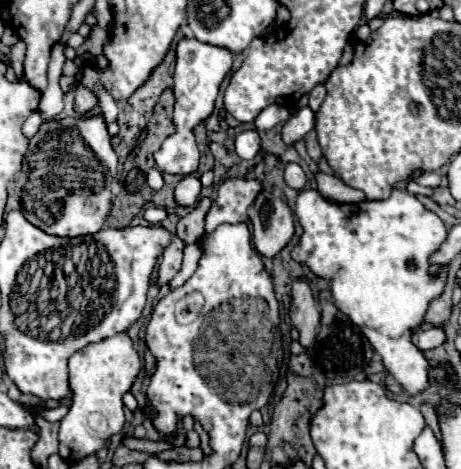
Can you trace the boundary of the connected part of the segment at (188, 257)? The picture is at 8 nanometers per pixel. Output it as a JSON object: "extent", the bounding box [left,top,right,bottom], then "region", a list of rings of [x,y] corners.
{"extent":[170,240,202,288],"region":[[[196,240],[196,242],[192,242],[192,244],[186,244],[186,248],[184,248],[182,270],[170,280],[170,288],[178,288],[178,286],[182,286],[182,284],[194,274],[200,256],[202,256],[202,242],[200,242],[200,240]]]}

